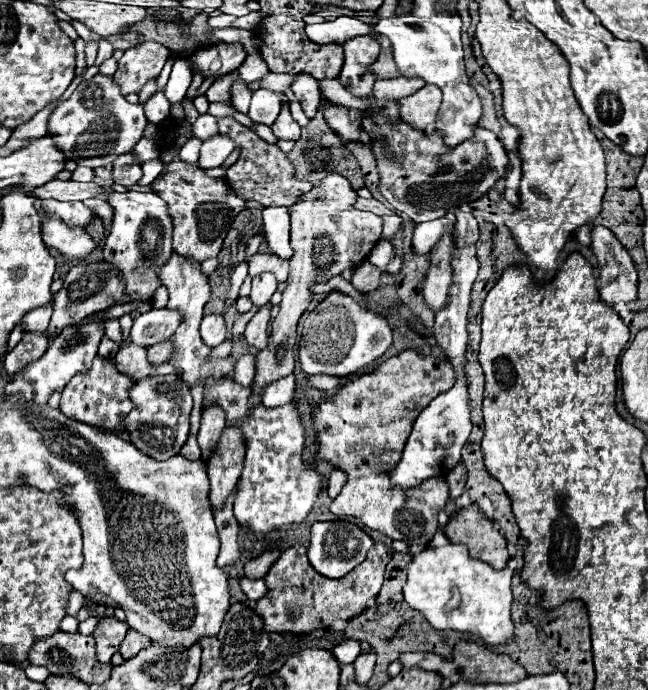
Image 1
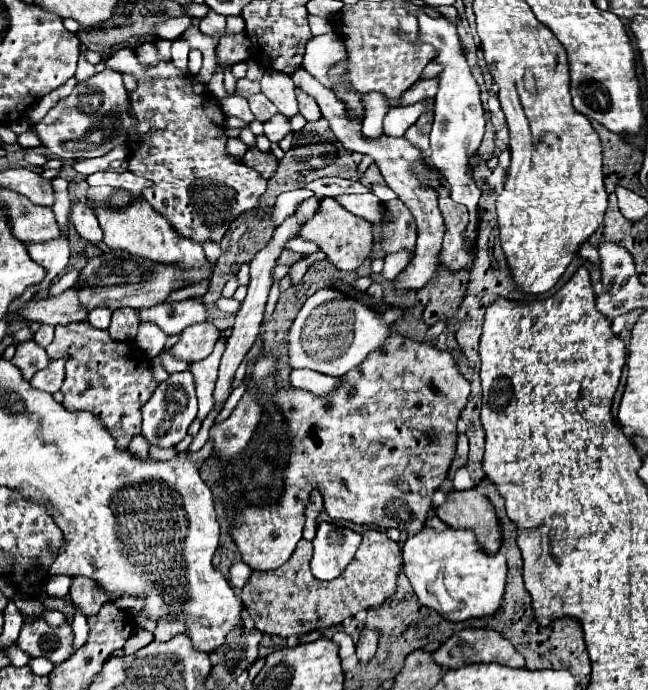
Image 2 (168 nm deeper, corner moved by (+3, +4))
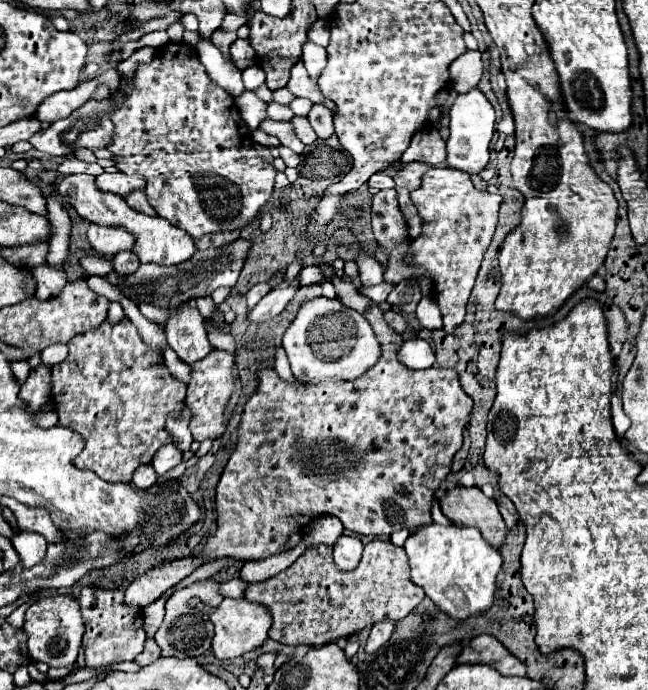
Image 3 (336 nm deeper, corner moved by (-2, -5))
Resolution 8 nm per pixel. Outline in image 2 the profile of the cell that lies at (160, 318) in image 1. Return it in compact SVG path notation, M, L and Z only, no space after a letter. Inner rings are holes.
M189 298L189 300L181 300L181 302L143 308L143 310L139 310L139 320L159 326L167 336L175 336L191 324L207 322L207 312L205 312L201 300Z

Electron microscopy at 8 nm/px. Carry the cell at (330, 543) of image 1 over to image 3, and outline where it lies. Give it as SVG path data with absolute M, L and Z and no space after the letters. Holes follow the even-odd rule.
M342 535L338 539L338 543L334 545L334 563L338 565L338 569L342 569L342 571L348 569L350 571L360 563L362 549L364 549L364 545L358 537Z

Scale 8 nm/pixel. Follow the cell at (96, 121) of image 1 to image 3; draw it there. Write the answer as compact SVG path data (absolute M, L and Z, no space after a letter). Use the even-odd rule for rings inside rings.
M108 97L104 101L86 101L70 117L50 123L46 129L40 129L38 133L34 133L30 137L32 147L38 149L38 151L44 151L48 155L58 155L58 157L68 157L80 147L88 147L90 151L106 149L108 143L112 141L112 131L114 131L114 125L110 121L110 111L112 111L110 109L110 99L112 97Z

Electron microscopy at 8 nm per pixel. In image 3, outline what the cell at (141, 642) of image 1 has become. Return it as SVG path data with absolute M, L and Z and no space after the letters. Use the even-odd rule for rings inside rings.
M146 639L146 643L144 643L144 651L134 659L138 665L150 665L154 659L158 659L160 657L160 649L158 649L158 645L156 645L156 641L154 639Z

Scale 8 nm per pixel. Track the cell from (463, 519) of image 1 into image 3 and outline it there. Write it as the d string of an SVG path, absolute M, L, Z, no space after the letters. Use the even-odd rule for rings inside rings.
M462 487L446 491L440 499L442 513L456 525L478 527L482 537L492 545L500 547L506 537L506 525L494 499L486 497L478 487Z

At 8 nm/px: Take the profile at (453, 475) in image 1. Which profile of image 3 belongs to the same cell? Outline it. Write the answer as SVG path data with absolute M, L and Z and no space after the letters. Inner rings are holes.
M464 433L464 445L462 445L462 449L452 459L452 473L460 471L464 467L464 461L468 457L468 449L470 449L470 437L468 437L468 433Z

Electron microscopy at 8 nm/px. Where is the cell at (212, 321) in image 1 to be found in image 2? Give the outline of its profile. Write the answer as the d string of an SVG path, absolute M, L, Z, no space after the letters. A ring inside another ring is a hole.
M219 338L215 342L211 356L189 366L189 372L195 378L195 390L197 390L197 398L199 398L199 414L197 414L199 420L203 420L213 408L213 396L211 394L213 394L213 386L217 380L217 368L219 368L219 360L223 356L223 350L225 350L225 340Z

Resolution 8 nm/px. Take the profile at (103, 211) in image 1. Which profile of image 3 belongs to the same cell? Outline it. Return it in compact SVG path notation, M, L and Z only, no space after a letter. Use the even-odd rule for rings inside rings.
M132 191L132 193L128 193L126 197L126 203L134 209L134 211L138 211L138 213L144 213L144 215L156 215L156 211L152 209L152 205L148 203L148 199L146 199L146 195L144 195L144 191Z

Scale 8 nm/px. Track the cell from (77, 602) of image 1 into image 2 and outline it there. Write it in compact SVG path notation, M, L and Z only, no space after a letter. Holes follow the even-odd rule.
M49 576L45 582L45 590L53 598L65 598L69 594L69 586L71 586L71 578L67 576Z

